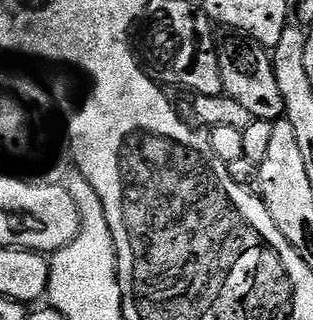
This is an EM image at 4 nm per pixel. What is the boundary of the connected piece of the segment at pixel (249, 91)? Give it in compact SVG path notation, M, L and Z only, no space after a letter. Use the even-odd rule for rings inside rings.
M226 33L226 36L221 36L220 46L218 49L218 60L220 61L220 71L222 73L222 90L225 94L231 95L236 101L240 101L240 105L244 105L244 109L248 109L248 113L252 113L254 120L269 120L273 121L276 119L283 118L286 114L284 109L284 97L280 93L280 85L276 82L276 73L274 72L274 60L272 58L271 52L267 48L261 47L257 41L250 38L248 35L243 35L241 33Z

